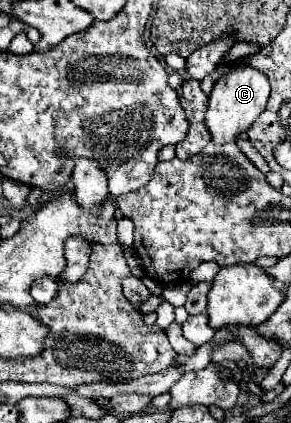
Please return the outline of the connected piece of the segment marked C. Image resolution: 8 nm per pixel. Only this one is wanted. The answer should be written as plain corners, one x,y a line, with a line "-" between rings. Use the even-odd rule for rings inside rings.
241,59
223,61
223,63
229,65
229,73
225,73
221,79
215,81
209,95
209,107
205,113
205,121
211,131
211,137
213,141
219,143
235,141
237,133
247,131
253,125
253,121
259,117
259,113
263,113
263,107
267,105
267,97
269,97
269,79
265,73
261,73
259,69
251,67
247,61

